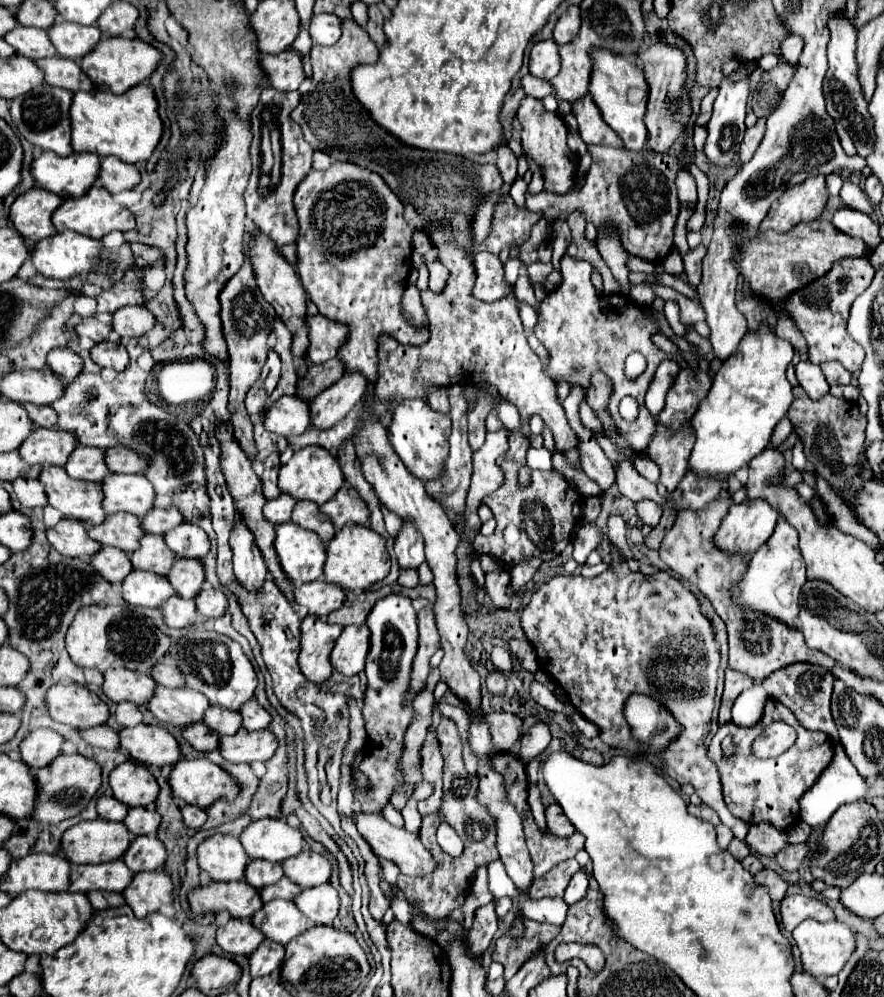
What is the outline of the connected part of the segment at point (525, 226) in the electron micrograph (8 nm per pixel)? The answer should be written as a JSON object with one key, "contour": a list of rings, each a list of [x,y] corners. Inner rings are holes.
{"contour":[[[501,195],[495,203],[491,233],[485,239],[485,251],[499,255],[505,247],[521,247],[531,237],[531,227],[543,219],[543,213],[517,207],[511,195]]]}

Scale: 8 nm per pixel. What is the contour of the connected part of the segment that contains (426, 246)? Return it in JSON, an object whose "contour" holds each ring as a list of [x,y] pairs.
{"contour":[[[415,231],[413,233],[413,251],[419,255],[427,255],[431,249],[433,249],[433,243],[429,235],[425,235],[423,231]]]}

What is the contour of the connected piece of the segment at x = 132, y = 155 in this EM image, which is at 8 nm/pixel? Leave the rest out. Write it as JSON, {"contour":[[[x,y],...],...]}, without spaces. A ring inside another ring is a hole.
{"contour":[[[143,81],[123,95],[109,91],[77,91],[71,103],[71,147],[77,153],[95,153],[99,157],[113,155],[123,163],[147,161],[155,151],[163,133],[163,123],[157,113],[157,99],[153,87]]]}

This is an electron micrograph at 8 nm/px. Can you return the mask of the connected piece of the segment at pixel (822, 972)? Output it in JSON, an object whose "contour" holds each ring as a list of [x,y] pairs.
{"contour":[[[805,919],[801,925],[797,925],[793,929],[793,941],[799,947],[803,971],[813,975],[815,979],[837,975],[843,969],[843,965],[847,963],[847,959],[851,957],[851,951],[855,951],[855,935],[841,921],[819,923],[815,919]]]}

